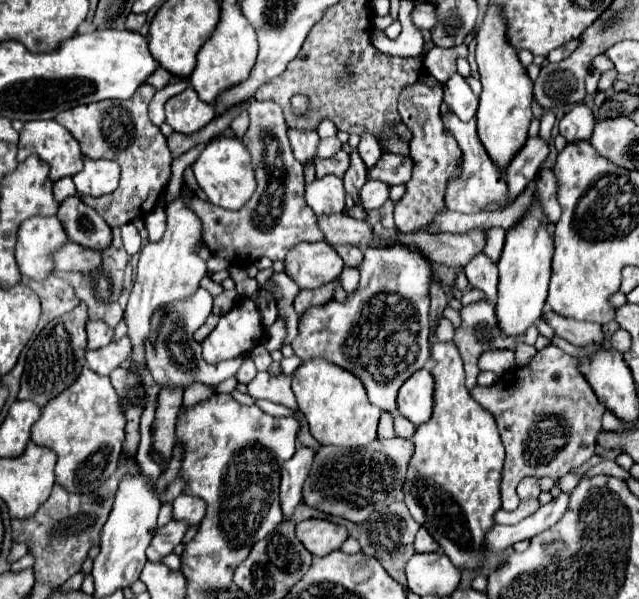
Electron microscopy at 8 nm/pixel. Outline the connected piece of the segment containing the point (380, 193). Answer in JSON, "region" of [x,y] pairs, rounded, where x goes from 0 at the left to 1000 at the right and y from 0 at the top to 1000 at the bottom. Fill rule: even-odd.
{"region":[[[577,301],[571,317],[565,317],[565,337],[571,351],[590,351],[609,334],[609,307],[593,301]]]}

